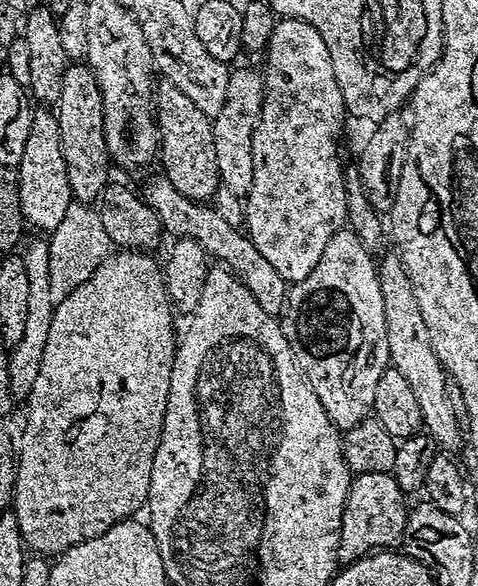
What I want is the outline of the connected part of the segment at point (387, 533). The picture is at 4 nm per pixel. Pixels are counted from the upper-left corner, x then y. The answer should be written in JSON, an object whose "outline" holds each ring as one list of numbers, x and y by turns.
{"outline":[[369,472,354,475,341,516,339,562,350,564,358,558,366,558,372,552,387,552,398,547,403,540,409,513,406,501,408,499,397,484,394,473]]}

